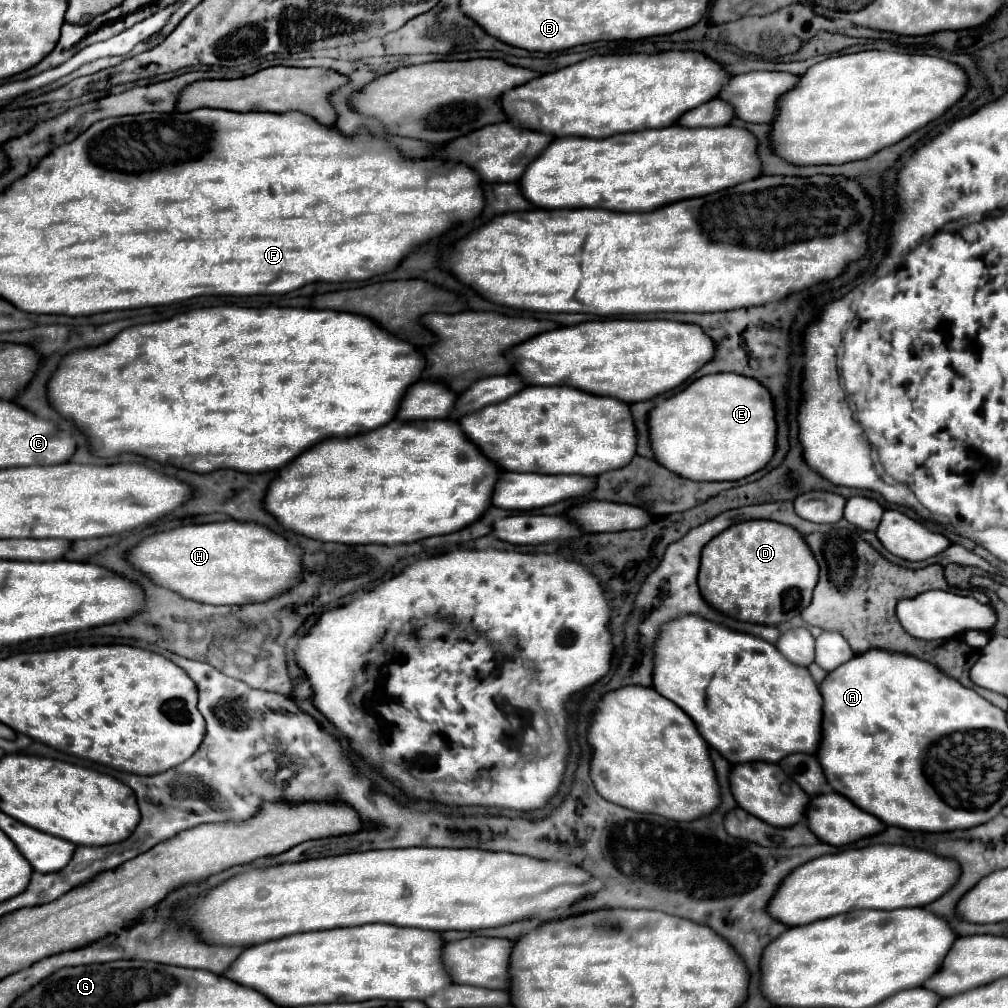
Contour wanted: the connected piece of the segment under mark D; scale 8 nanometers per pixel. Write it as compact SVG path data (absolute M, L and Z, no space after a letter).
M774 520L738 522L702 548L698 584L710 606L742 622L780 624L800 614L812 600L818 564L794 526Z

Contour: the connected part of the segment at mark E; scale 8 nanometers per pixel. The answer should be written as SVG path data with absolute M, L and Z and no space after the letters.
M710 374L660 402L650 412L654 458L690 480L740 480L762 470L776 454L774 398L756 378Z

